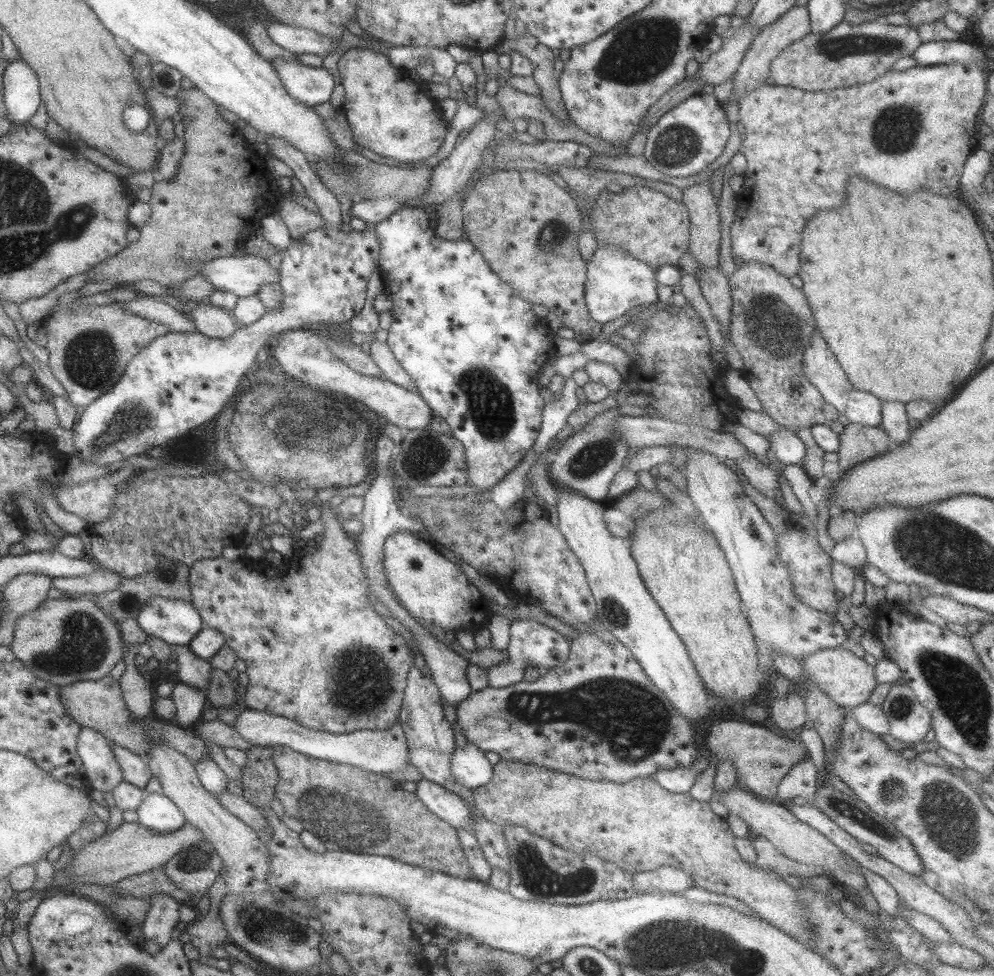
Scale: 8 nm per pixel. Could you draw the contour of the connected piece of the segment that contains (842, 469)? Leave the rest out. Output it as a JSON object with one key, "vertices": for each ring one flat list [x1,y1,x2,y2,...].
{"vertices":[[848,423,843,432,838,434,839,448,837,450,837,472,845,474,849,468,859,462,871,460,875,456,885,454,891,446,891,440,880,425,865,426]]}

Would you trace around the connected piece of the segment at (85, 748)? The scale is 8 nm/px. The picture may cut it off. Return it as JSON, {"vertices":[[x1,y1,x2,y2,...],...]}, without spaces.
{"vertices":[[82,727,77,734,76,752,95,795,111,792,113,787,123,781,121,769,111,753,110,745,99,732]]}

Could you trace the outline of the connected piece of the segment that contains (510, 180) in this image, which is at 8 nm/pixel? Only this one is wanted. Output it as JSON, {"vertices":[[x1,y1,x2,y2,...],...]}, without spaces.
{"vertices":[[494,170,479,178,462,202,465,237,483,255,491,271,511,287,515,294,531,304,541,304,555,314,562,326,580,332,586,338,598,338,601,325,589,317,583,299,586,262,579,255,577,240,582,224,576,200,567,190,552,182,543,170]]}

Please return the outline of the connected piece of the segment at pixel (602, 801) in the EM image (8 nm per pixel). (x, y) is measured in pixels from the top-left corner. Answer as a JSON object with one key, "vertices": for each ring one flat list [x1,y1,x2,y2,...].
{"vertices":[[504,759,499,760,497,764,493,765,492,770,493,777,487,781,487,784,472,790,472,800,473,806,481,812,482,816,501,831,504,830,504,826,519,826,529,830,530,834,537,834,537,836,551,840,551,842,563,849,573,851,573,853,581,853,581,855,583,855,583,853,595,854,599,856,601,860,609,860,609,862,617,864,619,868,623,868,625,871,635,870,635,872,641,872,641,870,655,870,655,868,659,868,659,866,663,866,663,864,679,868,679,870,683,870,683,872,691,875,691,879,695,882,695,884,691,884,691,886,699,887,715,894,731,896,741,901,741,903,747,905,747,907,757,915,757,918,765,920,767,923,771,924,771,926,775,926,775,928,778,928,781,932,784,932,815,952,815,943,817,943,817,940,815,940,815,932,813,932,813,928,807,924,807,917,809,917,807,916,807,910,805,910,805,906,799,902,795,890,793,890,788,882,781,878,781,876,777,876,777,874,767,874,767,872,763,872,761,868,757,868,757,864,747,864,747,862,743,862,743,858,739,856,734,847,734,836,726,820,721,818,721,816,716,816,709,808,707,802,694,799,687,791,682,793,669,792,659,786,655,778,651,776,649,776,649,778,633,778,633,780,627,780,627,782,617,783,609,782,609,780,585,780,585,778,577,778,577,776,573,776,573,774,549,770,544,767,535,766,535,764,524,764,518,761]]}

